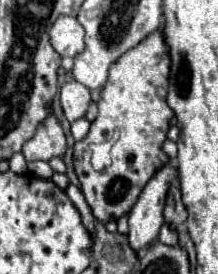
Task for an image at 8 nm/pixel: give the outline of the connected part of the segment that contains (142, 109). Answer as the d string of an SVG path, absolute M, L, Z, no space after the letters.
M153 32L145 40L141 40L131 52L125 52L111 64L109 80L101 90L101 98L97 102L99 114L91 122L89 134L83 140L95 140L95 130L119 128L119 140L113 146L113 164L101 172L95 172L89 164L89 144L79 140L73 146L73 164L75 174L81 182L81 192L99 222L119 220L119 216L129 214L145 184L161 170L169 156L161 150L167 140L169 120L173 118L173 110L167 106L167 86L169 86L169 52L163 44L161 32Z

